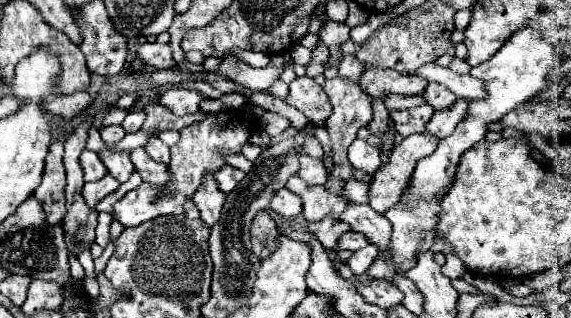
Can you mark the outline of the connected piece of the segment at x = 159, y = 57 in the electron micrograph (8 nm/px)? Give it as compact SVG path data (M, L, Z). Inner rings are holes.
M144 43L138 47L138 55L142 57L142 61L146 65L154 65L154 67L174 67L174 59L172 59L172 49L170 45L160 45L160 43Z

